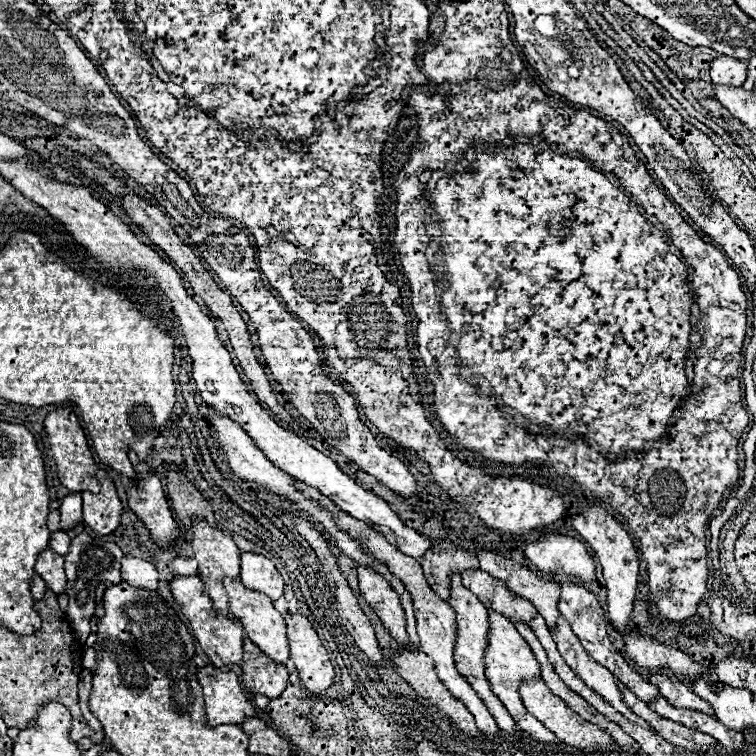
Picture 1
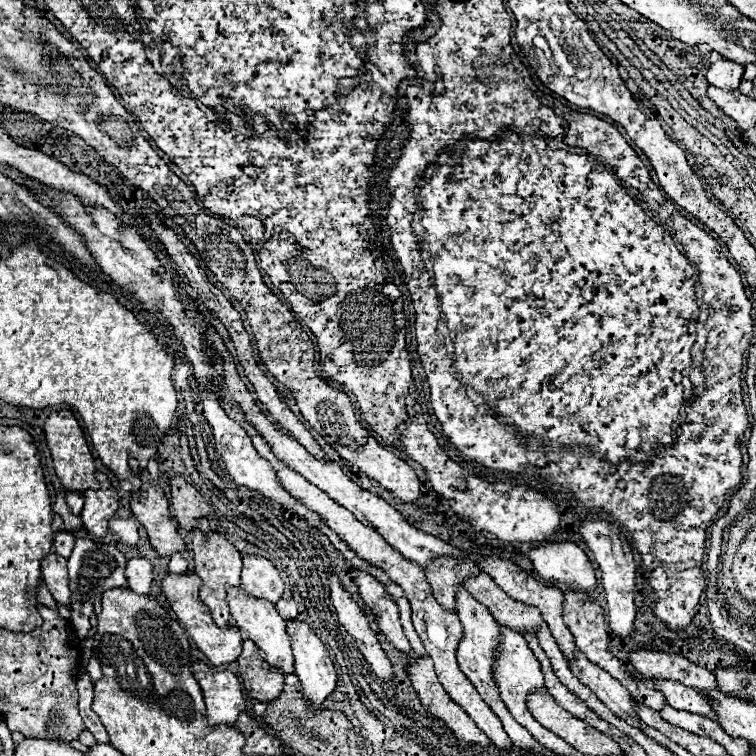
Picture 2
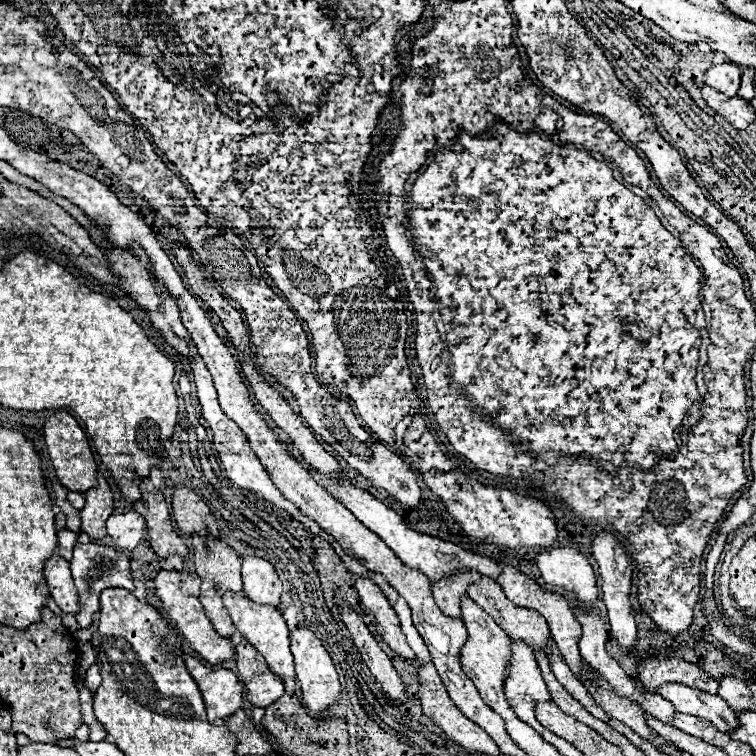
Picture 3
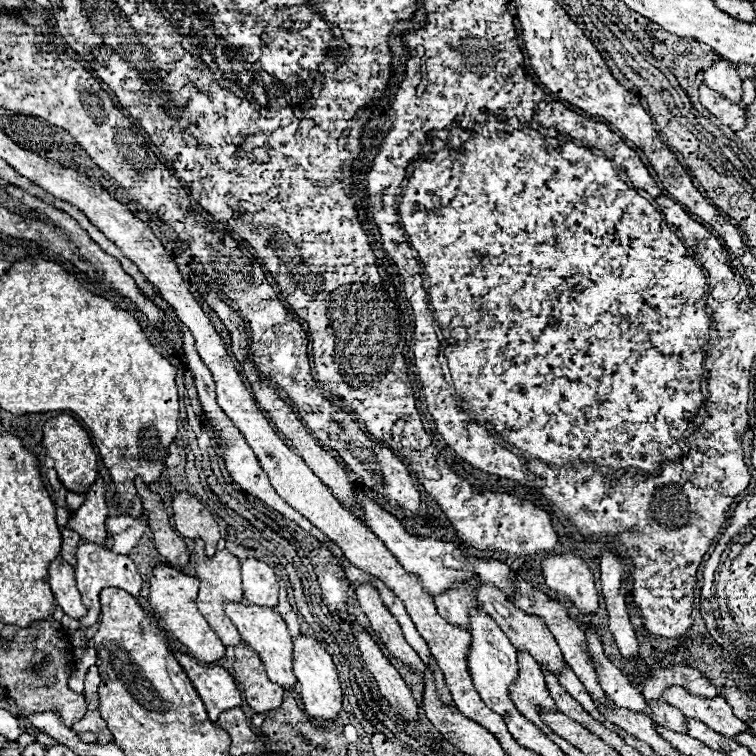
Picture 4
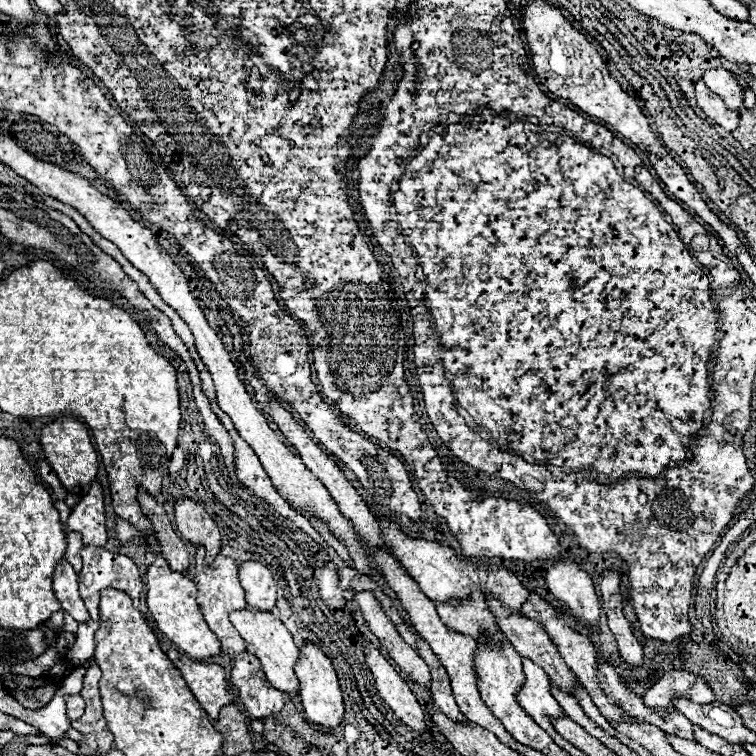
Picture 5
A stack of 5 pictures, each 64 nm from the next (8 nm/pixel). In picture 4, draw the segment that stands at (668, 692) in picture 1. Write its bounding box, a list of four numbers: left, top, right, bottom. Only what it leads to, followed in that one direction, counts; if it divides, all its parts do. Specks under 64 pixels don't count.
[664,686,746,738]

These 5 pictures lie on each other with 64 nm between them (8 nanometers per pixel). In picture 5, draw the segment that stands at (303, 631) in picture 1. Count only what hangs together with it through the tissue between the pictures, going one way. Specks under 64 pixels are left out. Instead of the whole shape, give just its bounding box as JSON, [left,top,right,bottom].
[294,642,344,728]

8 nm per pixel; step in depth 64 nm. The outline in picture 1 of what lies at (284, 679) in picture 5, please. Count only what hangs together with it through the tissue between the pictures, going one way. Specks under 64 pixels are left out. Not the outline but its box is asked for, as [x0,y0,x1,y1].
[224,580,290,664]

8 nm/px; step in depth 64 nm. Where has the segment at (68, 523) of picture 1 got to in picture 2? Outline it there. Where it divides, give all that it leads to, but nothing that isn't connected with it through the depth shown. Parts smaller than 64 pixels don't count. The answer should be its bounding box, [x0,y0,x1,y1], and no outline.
[66,492,84,514]

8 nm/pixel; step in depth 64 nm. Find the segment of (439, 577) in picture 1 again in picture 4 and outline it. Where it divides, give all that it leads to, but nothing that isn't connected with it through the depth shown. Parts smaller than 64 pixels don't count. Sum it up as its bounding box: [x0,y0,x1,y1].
[434,580,478,628]

